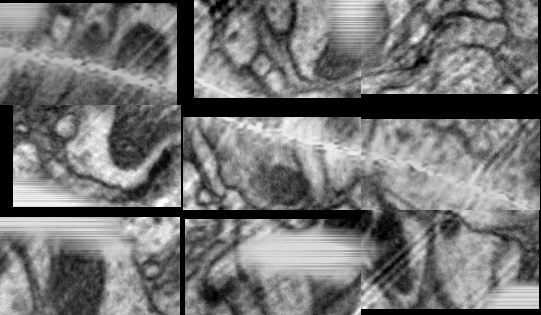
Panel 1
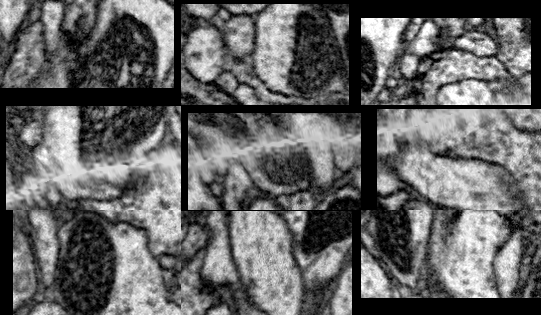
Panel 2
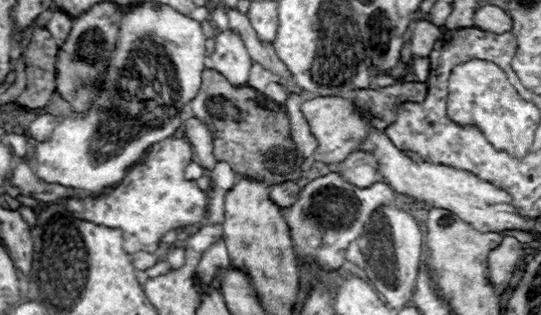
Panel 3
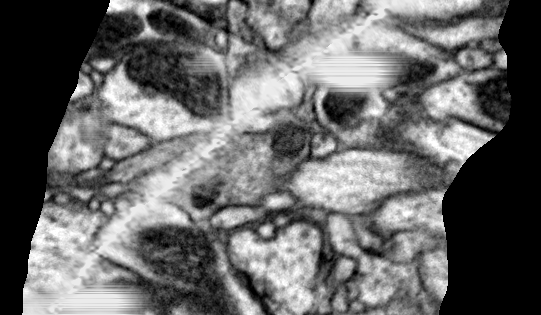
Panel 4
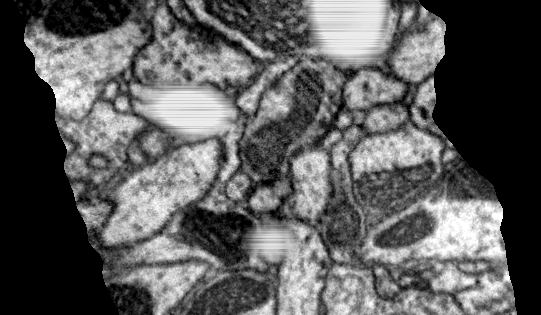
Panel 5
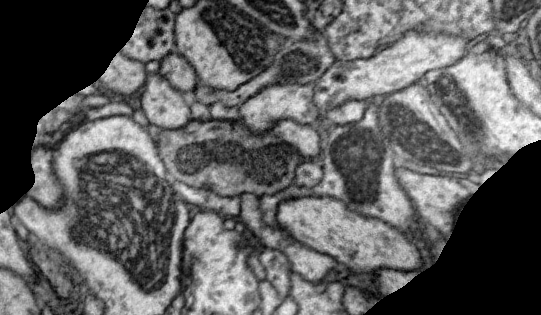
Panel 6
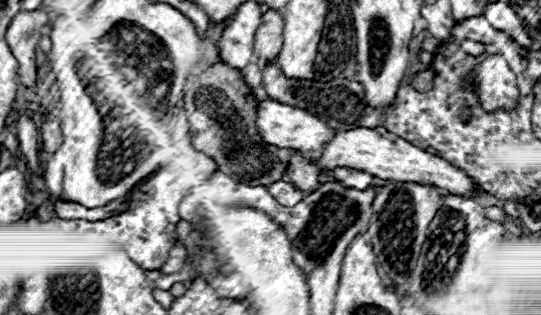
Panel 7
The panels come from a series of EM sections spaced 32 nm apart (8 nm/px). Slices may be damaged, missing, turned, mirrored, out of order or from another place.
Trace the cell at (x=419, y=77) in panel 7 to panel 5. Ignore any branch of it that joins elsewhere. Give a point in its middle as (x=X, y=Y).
(x=385, y=288)

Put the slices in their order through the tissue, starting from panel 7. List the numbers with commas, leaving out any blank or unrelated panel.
7, 5, 6, 2, 1, 3, 4

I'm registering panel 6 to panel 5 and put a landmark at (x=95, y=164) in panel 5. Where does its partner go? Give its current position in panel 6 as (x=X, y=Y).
(x=359, y=304)

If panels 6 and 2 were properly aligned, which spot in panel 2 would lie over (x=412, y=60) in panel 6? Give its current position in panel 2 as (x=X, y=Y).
(x=464, y=189)

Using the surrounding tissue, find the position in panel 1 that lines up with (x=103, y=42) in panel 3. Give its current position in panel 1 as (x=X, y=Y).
(x=99, y=41)

